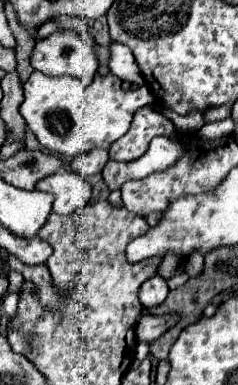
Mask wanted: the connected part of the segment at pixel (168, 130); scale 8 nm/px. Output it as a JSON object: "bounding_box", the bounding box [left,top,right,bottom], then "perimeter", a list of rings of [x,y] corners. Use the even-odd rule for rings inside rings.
{"bounding_box":[110,106,176,160],"perimeter":[[[148,106],[136,110],[130,130],[110,146],[110,158],[112,160],[134,160],[140,158],[154,136],[172,136],[176,132],[174,124],[162,116],[158,110],[152,110]]]}

